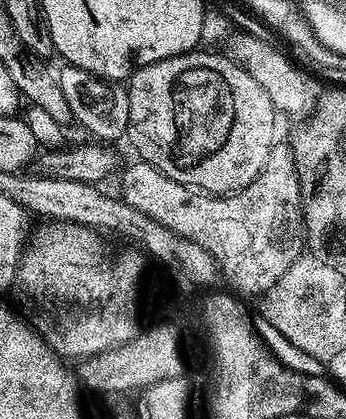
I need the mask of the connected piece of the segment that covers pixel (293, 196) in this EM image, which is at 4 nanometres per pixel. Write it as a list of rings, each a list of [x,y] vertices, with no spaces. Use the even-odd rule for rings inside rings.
[[[278,142],[278,151],[274,150],[273,159],[270,159],[269,170],[266,170],[266,174],[262,175],[258,182],[254,183],[254,186],[250,187],[250,190],[246,191],[246,194],[242,194],[238,199],[232,200],[219,200],[213,195],[209,199],[204,199],[202,196],[192,195],[188,191],[183,191],[182,187],[178,187],[172,181],[172,177],[168,177],[164,173],[160,173],[160,169],[156,169],[150,163],[144,163],[141,161],[134,161],[134,164],[130,168],[123,170],[122,175],[122,192],[120,192],[120,198],[133,209],[138,209],[141,213],[147,214],[148,217],[154,218],[160,223],[160,225],[166,226],[168,229],[176,232],[180,237],[188,238],[202,246],[211,254],[218,265],[221,278],[226,283],[234,281],[238,277],[246,277],[244,275],[264,275],[260,277],[273,277],[276,273],[285,273],[286,267],[290,267],[290,259],[294,259],[294,255],[298,255],[298,235],[302,235],[302,227],[298,227],[298,183],[294,183],[294,163],[290,163],[290,155],[286,155],[286,147],[281,147]]]

